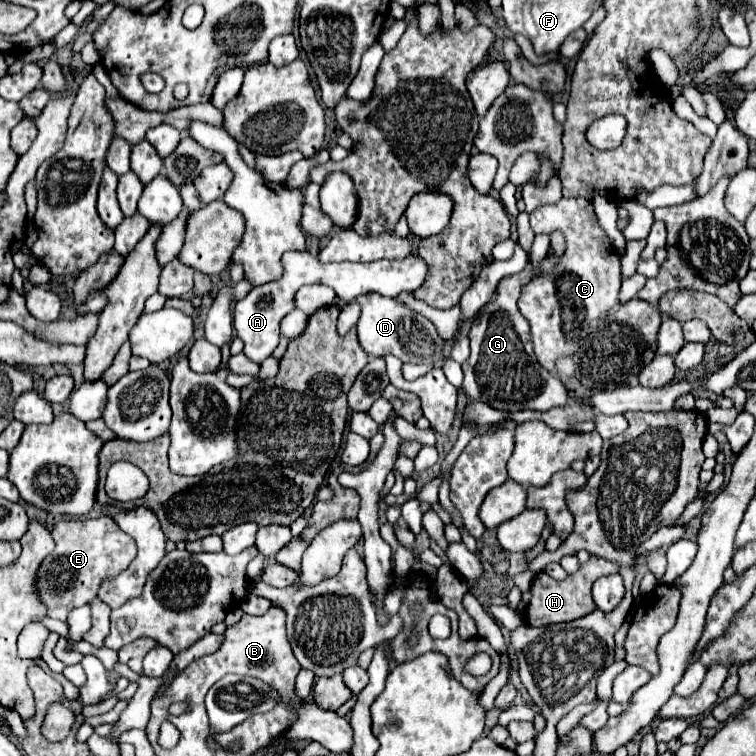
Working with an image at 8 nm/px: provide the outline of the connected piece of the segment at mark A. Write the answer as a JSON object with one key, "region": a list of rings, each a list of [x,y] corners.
{"region":[[[288,251],[282,257],[282,265],[284,265],[284,273],[280,279],[254,287],[234,307],[234,327],[236,327],[236,335],[244,341],[244,355],[258,365],[276,349],[278,337],[280,337],[280,331],[278,331],[280,319],[296,309],[294,295],[302,285],[312,285],[312,283],[328,285],[336,291],[336,295],[342,301],[350,303],[368,291],[380,293],[384,297],[396,297],[402,291],[416,291],[428,275],[428,265],[418,255],[410,255],[404,261],[380,259],[380,261],[362,265],[362,263],[348,263],[348,261],[322,263],[318,261],[318,257],[312,257],[310,251],[304,251],[304,253]]]}

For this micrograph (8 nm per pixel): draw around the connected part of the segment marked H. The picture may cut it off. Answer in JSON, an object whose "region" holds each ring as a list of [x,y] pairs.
{"region":[[[590,555],[590,559],[586,563],[580,565],[580,569],[572,575],[568,575],[564,581],[554,581],[548,573],[538,573],[532,581],[532,587],[530,587],[530,593],[532,593],[532,599],[524,611],[524,621],[526,625],[530,627],[546,627],[546,625],[554,625],[554,623],[568,623],[568,621],[574,621],[574,619],[580,619],[588,613],[594,611],[594,601],[592,601],[592,595],[590,595],[590,587],[592,583],[602,577],[602,575],[610,575],[610,573],[616,573],[616,565],[612,561],[606,561],[606,559],[600,559],[600,557],[594,557]]]}

